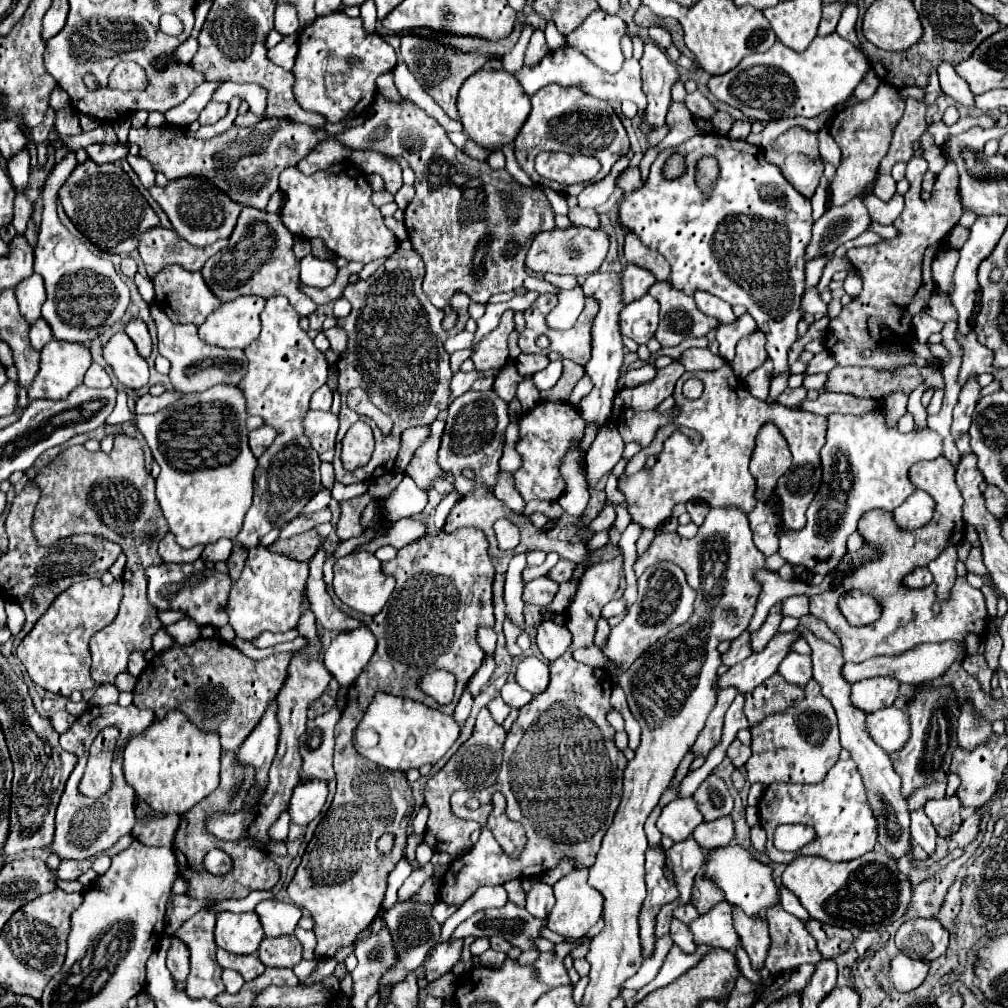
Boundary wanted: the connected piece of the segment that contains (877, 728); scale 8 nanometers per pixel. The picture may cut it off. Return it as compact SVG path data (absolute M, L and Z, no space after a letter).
M886 707L884 711L866 715L866 731L886 753L900 751L908 741L908 715L896 707Z

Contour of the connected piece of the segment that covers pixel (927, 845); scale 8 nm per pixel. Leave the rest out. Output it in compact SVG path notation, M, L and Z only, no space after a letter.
M922 807L916 811L910 811L910 835L912 835L912 841L916 841L928 855L934 853L938 835Z

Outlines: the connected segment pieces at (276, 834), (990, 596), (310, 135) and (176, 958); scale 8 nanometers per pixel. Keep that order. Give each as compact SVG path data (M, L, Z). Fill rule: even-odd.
M288 809L283 811L277 821L270 827L269 836L272 841L285 841L289 832L291 818Z
M990 585L980 587L980 591L986 595L986 607L988 610L988 617L990 620L994 619L997 615L997 598L996 591Z
M272 117L246 129L230 127L228 131L212 137L210 141L192 139L182 127L166 125L158 129L130 129L128 143L140 145L140 155L146 157L156 171L164 171L170 181L188 175L206 177L238 203L264 209L270 195L278 189L280 173L286 167L298 165L298 161L304 159L326 137L328 135L322 127Z
M172 939L172 947L168 951L168 969L174 977L174 981L184 983L188 977L188 969L190 967L190 955L188 955L188 947L184 947L184 943L180 943L180 939Z

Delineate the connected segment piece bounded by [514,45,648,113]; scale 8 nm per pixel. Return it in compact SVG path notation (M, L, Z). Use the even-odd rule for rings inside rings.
M563 46L560 49L554 49L554 51L548 51L542 61L538 65L532 65L532 67L522 67L520 71L514 73L514 77L518 79L518 83L524 87L524 91L528 95L534 95L538 89L550 85L550 83L558 83L562 87L572 87L572 85L580 85L584 87L584 91L588 91L590 95L596 95L598 99L606 99L606 101L612 101L612 99L618 99L618 101L624 101L624 99L632 99L640 113L646 111L648 107L648 101L646 101L646 95L642 91L642 79L640 79L640 63L636 59L628 59L624 61L622 69L616 73L616 75L610 75L606 71L602 71L599 67L594 65L588 60L578 49L571 46Z

